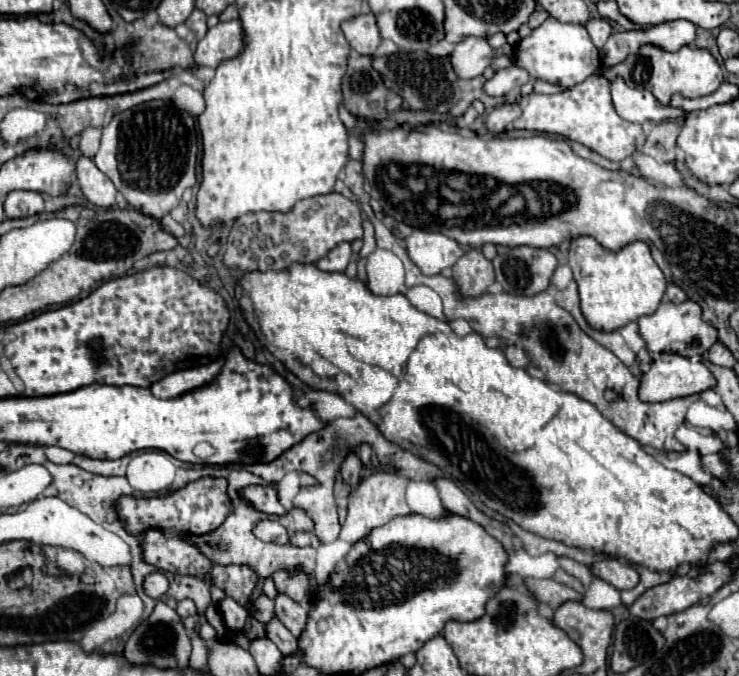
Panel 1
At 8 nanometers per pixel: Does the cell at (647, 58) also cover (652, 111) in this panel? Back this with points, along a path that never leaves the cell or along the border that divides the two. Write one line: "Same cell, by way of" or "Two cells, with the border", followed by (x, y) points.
Two cells, with the border (611, 83), (617, 77), (622, 78), (630, 88), (652, 91), (652, 94), (660, 102), (664, 104), (670, 103)

